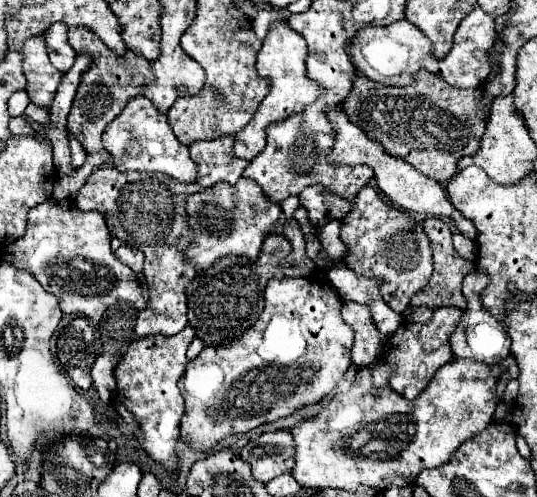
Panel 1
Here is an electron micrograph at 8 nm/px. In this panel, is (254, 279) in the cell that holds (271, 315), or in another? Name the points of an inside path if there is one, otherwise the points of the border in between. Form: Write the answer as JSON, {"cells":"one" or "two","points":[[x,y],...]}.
{"cells":"two","points":[[238,337],[245,334],[245,331],[249,330],[257,322],[259,315],[262,313],[267,283],[271,279],[282,279],[285,277]]}

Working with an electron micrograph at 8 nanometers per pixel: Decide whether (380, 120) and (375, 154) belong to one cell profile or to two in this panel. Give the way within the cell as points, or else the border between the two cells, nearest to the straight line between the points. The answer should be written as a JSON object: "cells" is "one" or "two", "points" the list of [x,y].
{"cells":"two","points":[[352,122],[352,124],[356,124],[356,126],[364,130],[372,140],[379,142],[384,147],[384,150],[388,151],[388,154],[403,159]]}

